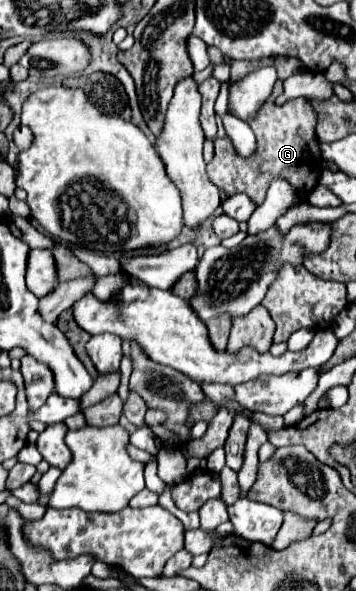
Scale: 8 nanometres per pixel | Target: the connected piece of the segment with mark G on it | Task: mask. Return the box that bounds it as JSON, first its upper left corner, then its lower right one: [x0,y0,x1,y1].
[208,81,322,205]

